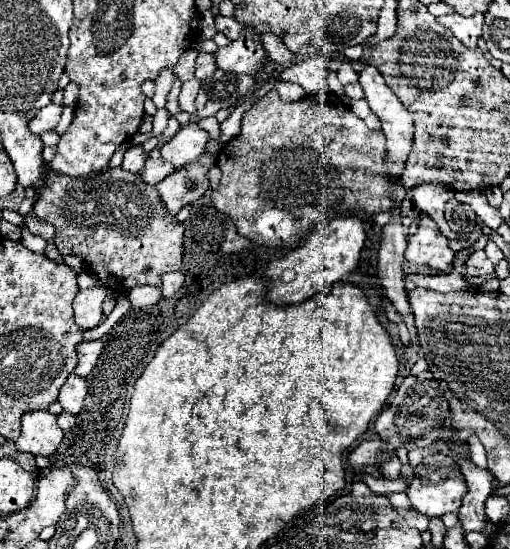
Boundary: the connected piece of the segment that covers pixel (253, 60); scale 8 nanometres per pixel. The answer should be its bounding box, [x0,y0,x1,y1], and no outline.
[214,28,264,74]

